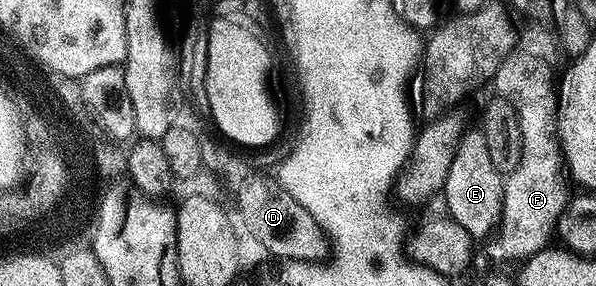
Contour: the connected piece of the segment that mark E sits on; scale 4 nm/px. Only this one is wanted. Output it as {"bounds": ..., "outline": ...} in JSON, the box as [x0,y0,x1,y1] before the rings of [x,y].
{"bounds":[443,128,504,240],"outline":[[[478,128],[469,129],[458,144],[454,152],[454,164],[450,164],[450,172],[446,176],[443,198],[448,205],[447,217],[462,224],[474,240],[487,239],[494,228],[499,227],[500,214],[504,210],[504,178],[490,161],[484,134]]]}

